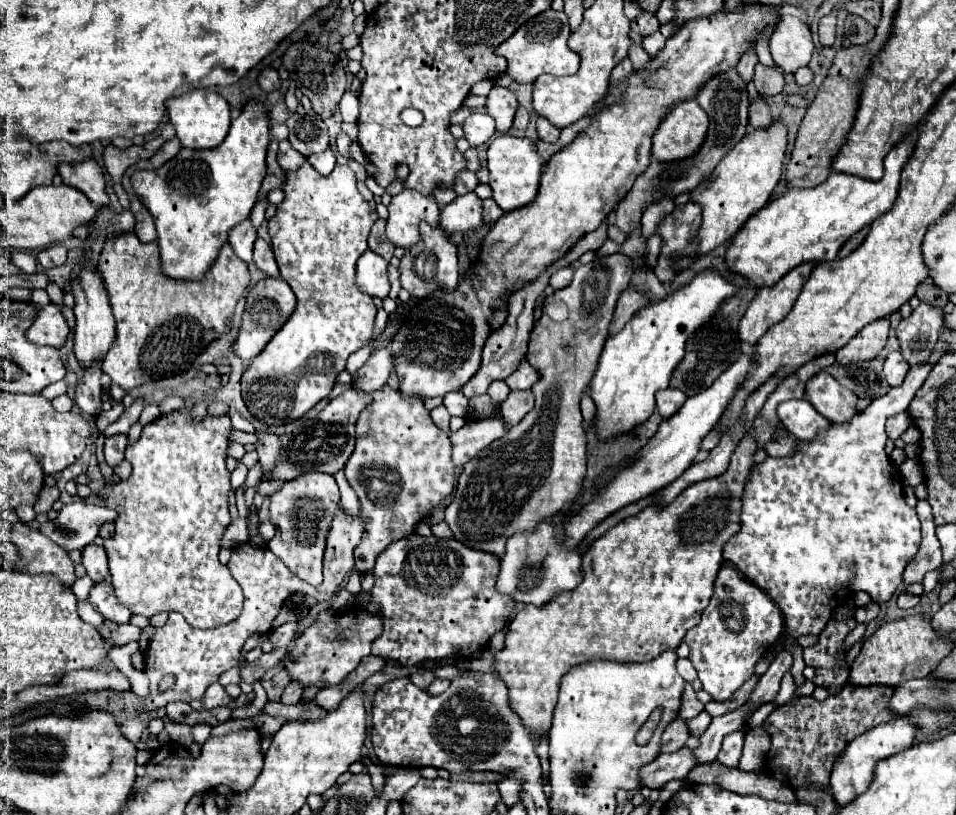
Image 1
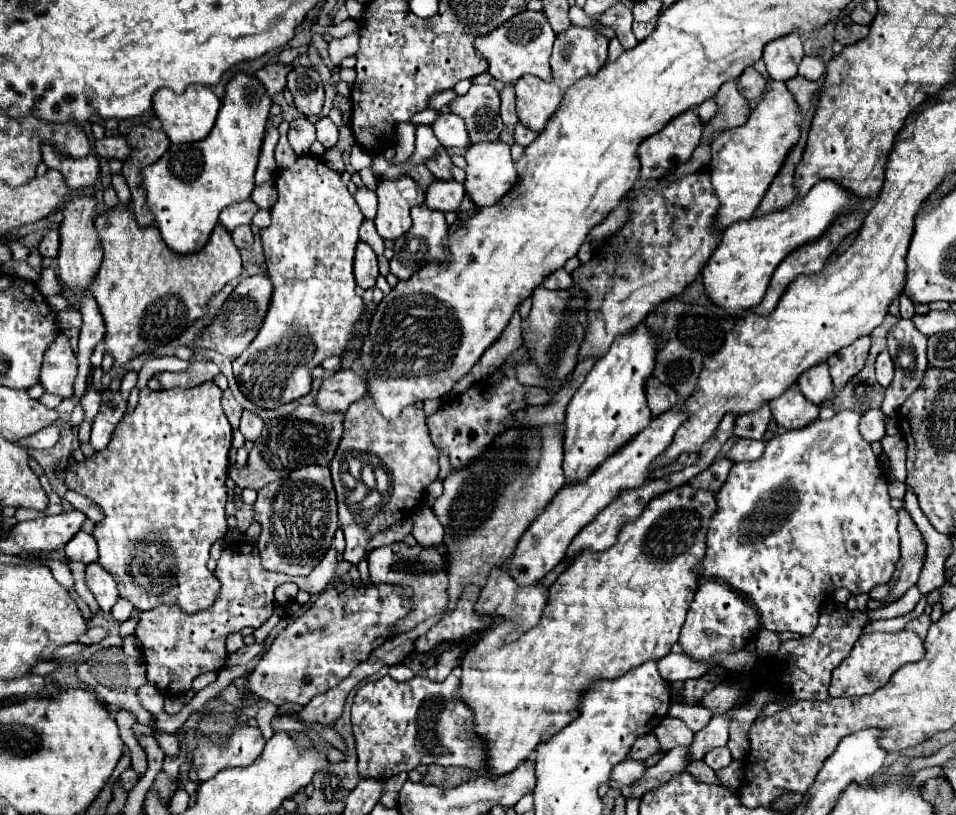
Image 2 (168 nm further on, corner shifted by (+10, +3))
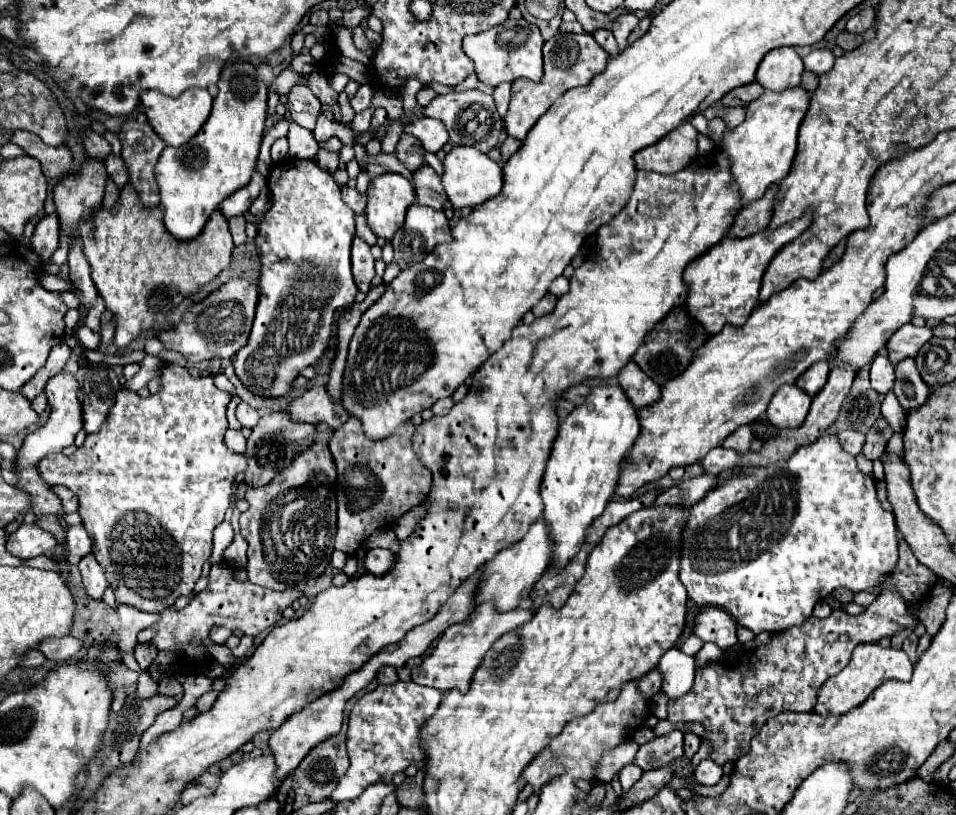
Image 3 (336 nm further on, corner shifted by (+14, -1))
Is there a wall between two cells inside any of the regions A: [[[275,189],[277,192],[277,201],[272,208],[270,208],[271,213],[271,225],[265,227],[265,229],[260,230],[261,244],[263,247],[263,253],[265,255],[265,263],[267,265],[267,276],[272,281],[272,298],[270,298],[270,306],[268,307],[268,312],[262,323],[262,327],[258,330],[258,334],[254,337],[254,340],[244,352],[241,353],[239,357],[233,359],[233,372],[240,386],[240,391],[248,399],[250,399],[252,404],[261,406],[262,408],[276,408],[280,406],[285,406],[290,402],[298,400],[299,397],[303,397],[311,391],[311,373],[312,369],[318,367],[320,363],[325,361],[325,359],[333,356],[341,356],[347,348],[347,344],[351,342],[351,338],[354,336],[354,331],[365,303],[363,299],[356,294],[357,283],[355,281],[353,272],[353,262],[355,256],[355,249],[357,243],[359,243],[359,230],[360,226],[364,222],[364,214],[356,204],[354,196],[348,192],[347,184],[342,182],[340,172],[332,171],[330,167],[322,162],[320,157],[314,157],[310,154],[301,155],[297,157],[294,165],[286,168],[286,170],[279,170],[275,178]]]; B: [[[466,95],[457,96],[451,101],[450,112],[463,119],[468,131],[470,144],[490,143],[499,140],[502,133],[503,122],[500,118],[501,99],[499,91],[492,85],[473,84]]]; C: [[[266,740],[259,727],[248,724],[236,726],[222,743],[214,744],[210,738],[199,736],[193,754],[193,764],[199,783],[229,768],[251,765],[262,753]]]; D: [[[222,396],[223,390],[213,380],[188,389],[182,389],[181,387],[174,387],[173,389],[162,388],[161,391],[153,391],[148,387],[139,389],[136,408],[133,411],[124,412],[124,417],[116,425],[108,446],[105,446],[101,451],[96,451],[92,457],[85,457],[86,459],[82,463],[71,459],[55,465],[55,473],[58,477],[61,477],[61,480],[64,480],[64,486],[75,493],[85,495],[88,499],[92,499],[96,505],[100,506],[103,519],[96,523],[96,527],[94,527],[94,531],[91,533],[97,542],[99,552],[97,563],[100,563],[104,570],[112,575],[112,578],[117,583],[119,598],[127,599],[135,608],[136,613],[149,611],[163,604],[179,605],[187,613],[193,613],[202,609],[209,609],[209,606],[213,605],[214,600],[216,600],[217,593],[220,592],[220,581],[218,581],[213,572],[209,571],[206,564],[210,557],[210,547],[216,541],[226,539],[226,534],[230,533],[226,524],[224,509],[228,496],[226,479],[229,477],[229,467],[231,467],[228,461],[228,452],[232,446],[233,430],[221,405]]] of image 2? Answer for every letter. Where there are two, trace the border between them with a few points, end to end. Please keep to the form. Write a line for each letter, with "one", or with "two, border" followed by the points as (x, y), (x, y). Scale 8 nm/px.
A: one
B: one
C: one
D: one

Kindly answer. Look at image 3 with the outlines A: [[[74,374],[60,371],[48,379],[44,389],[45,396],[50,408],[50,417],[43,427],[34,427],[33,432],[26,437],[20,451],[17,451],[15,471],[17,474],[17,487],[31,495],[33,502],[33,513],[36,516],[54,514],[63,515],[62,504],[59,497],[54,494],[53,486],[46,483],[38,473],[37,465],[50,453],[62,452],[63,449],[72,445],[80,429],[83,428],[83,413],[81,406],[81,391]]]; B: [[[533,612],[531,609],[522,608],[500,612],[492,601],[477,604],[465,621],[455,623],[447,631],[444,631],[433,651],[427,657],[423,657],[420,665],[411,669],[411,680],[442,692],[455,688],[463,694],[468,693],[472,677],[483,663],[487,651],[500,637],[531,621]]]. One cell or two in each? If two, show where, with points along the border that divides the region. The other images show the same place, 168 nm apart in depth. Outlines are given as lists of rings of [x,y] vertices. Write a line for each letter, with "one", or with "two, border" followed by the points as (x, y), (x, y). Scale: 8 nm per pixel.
A: one
B: one

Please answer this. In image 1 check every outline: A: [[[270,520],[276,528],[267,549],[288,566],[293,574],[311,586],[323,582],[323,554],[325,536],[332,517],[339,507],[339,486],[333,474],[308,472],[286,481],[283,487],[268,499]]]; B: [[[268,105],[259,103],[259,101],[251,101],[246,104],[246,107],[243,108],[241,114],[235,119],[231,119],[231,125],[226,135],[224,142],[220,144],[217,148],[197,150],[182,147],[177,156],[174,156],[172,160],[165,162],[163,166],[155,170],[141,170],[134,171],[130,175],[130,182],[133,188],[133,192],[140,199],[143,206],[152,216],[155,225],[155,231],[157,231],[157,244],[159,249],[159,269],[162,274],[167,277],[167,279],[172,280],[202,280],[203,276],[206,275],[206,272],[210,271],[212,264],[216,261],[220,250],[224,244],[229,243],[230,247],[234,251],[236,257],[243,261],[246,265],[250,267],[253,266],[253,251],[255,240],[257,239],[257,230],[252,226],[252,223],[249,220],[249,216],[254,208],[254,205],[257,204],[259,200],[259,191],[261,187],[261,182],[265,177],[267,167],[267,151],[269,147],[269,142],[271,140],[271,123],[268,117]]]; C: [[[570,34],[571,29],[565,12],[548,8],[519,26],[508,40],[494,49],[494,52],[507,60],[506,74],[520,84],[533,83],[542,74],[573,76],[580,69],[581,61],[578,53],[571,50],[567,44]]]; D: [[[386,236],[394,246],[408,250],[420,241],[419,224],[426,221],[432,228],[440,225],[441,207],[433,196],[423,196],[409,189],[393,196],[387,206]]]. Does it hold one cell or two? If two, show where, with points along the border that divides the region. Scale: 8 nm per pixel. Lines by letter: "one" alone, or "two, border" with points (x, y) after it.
A: one
B: two, border (248, 219), (244, 219), (228, 234), (228, 242)
C: one
D: one

